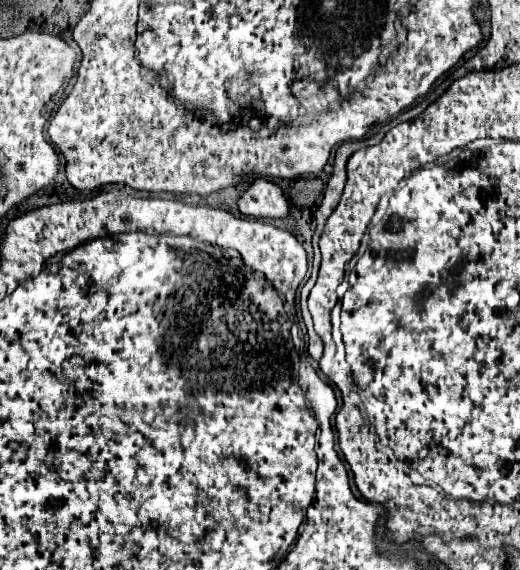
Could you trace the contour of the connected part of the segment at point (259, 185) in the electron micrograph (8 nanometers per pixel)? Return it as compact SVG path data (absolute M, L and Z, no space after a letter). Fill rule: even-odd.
M256 178L240 194L238 210L252 218L284 218L288 216L288 200L280 186L270 180Z

